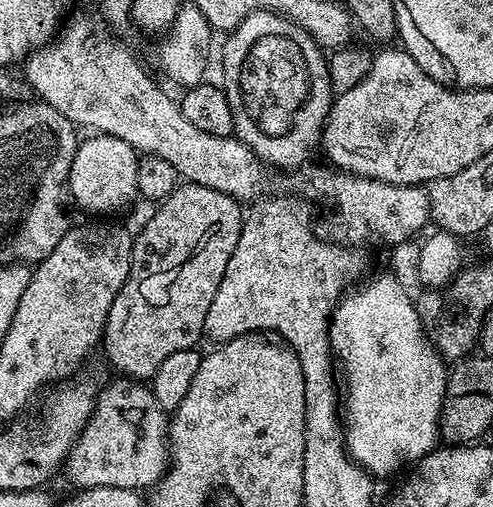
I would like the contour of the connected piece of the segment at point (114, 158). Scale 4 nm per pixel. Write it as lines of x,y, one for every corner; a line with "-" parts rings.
101,133
89,136
79,144
69,173
71,200
88,213
106,217
128,206
138,197
139,154
119,138

